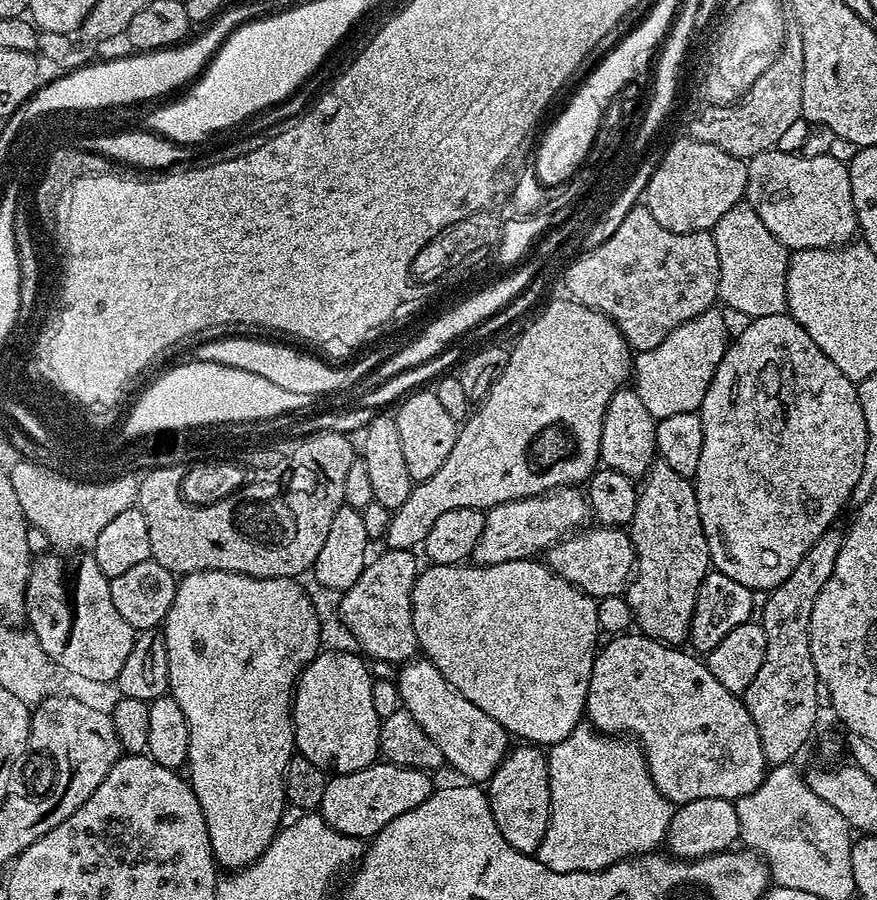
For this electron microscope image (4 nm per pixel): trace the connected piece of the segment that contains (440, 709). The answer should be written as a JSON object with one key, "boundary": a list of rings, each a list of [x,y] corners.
{"boundary":[[[413,658],[399,669],[400,676],[395,677],[400,691],[403,711],[408,712],[422,726],[424,733],[440,748],[447,767],[461,772],[468,782],[487,782],[504,761],[505,752],[509,751],[509,733],[486,710],[478,710],[470,698],[462,698],[439,670],[426,658]]]}

